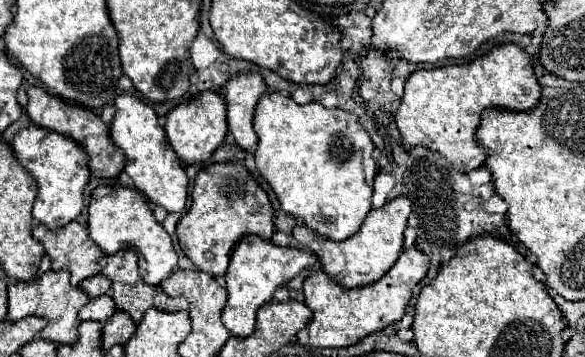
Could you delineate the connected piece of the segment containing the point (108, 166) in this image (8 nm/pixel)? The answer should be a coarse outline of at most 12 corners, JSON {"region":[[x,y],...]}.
{"region":[[29,87],[31,123],[73,139],[93,177],[115,179],[123,153],[99,115]]}

